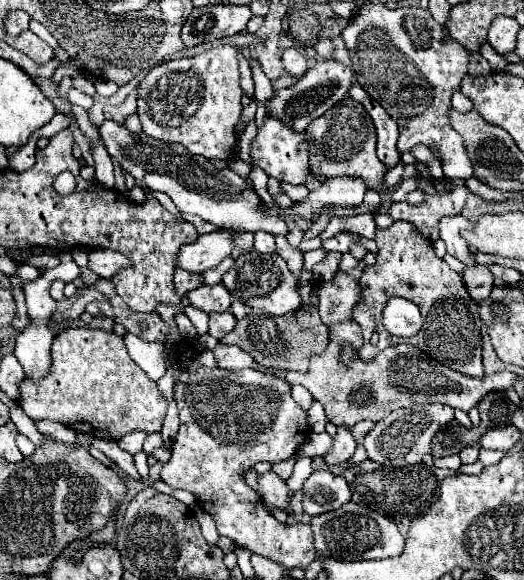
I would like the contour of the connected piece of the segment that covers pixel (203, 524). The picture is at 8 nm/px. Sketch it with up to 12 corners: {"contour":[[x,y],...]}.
{"contour":[[201,509],[195,515],[209,545],[215,545],[219,533],[213,517]]}

